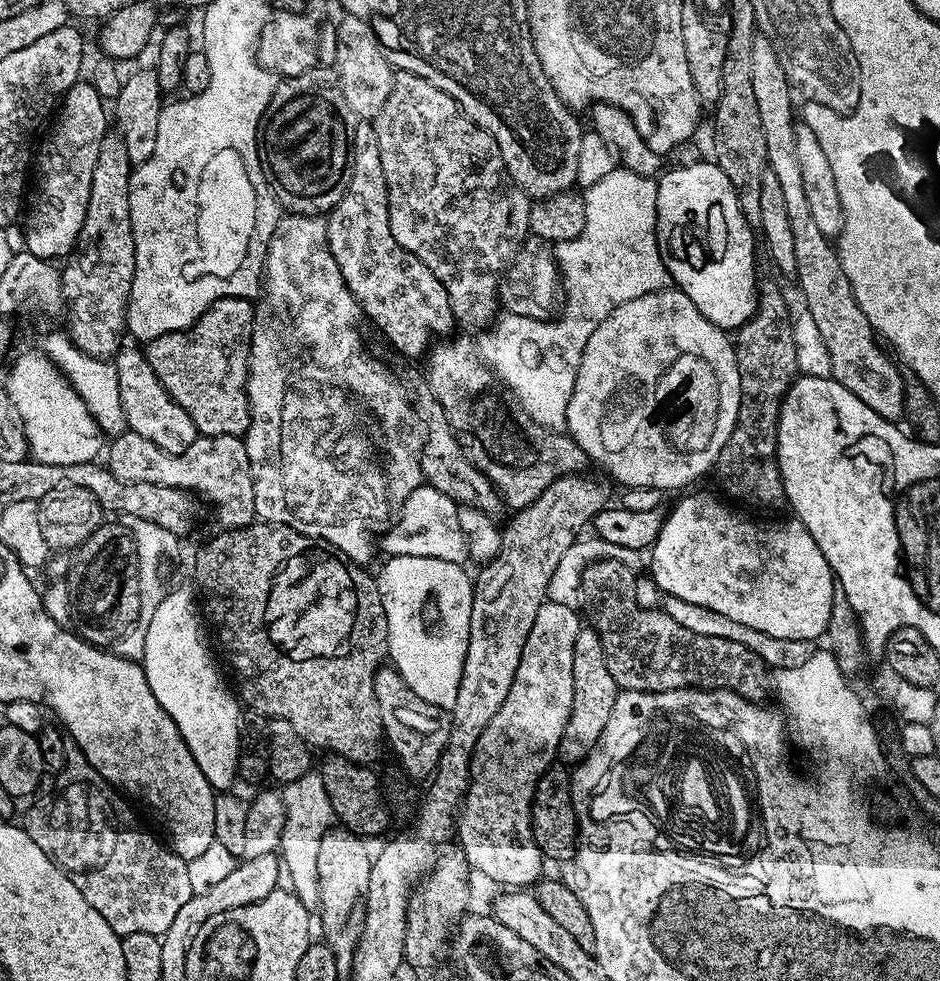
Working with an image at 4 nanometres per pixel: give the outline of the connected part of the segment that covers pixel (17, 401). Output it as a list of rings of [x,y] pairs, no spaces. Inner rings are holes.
[[[42,351],[26,352],[17,358],[4,391],[21,421],[33,459],[46,465],[82,465],[101,457],[106,446],[103,430],[64,373]]]

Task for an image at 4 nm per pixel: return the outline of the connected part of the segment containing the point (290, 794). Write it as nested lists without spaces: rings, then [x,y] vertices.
[[[319,771],[307,772],[302,778],[283,785],[282,795],[286,806],[286,826],[282,834],[280,852],[286,874],[292,878],[291,891],[312,914],[319,909],[318,894],[318,848],[322,846],[322,838],[334,824],[330,798],[326,798],[326,786],[322,786]]]

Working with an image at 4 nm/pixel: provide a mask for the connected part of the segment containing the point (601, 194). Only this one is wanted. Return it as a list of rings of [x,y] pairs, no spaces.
[[[619,166],[613,167],[602,182],[594,182],[583,193],[586,206],[586,226],[582,234],[573,240],[561,240],[555,245],[556,262],[562,273],[562,288],[568,292],[568,305],[564,313],[550,320],[522,318],[518,314],[504,314],[479,337],[478,351],[485,364],[492,369],[497,381],[516,395],[516,401],[530,414],[535,424],[555,432],[568,427],[566,410],[570,406],[570,394],[574,390],[574,378],[582,362],[582,350],[590,342],[590,334],[618,306],[642,294],[657,292],[669,287],[670,277],[660,257],[656,241],[656,185],[651,176],[634,174]]]

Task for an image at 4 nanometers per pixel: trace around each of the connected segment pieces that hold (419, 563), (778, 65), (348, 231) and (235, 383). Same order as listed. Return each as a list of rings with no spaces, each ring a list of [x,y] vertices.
[[[388,556],[385,559],[384,569],[378,575],[380,586],[380,597],[382,606],[386,610],[386,622],[388,623],[388,656],[397,672],[402,674],[406,686],[418,694],[426,702],[445,710],[451,710],[454,706],[454,698],[458,698],[458,682],[462,678],[462,666],[466,662],[466,646],[470,642],[470,606],[472,605],[472,585],[473,577],[468,576],[467,567],[464,564],[455,564],[454,562],[442,562],[442,558],[433,556]]]
[[[763,34],[754,38],[752,85],[754,98],[758,102],[758,115],[762,118],[762,134],[766,134],[767,169],[778,178],[778,186],[782,186],[786,215],[790,218],[790,231],[794,234],[795,279],[800,280],[803,307],[813,315],[827,353],[830,354],[831,377],[846,386],[854,398],[862,398],[862,402],[870,406],[874,414],[893,422],[899,421],[904,415],[905,377],[900,377],[901,369],[897,361],[878,343],[866,314],[862,314],[862,306],[858,306],[854,298],[850,278],[846,278],[846,270],[842,270],[837,249],[828,245],[831,244],[829,239],[818,230],[810,214],[796,149],[798,120],[792,117],[794,89],[786,78],[786,70],[782,70],[782,62],[778,62],[774,46]]]
[[[360,122],[356,125],[352,139],[350,186],[346,186],[346,194],[342,194],[342,198],[333,206],[331,212],[327,213],[326,219],[330,254],[334,254],[334,262],[338,262],[338,270],[342,270],[342,278],[350,294],[354,294],[354,298],[360,303],[361,313],[367,319],[369,316],[384,331],[385,338],[402,355],[423,357],[429,351],[433,338],[448,338],[453,335],[452,327],[457,327],[458,321],[452,312],[446,286],[442,286],[442,282],[434,278],[430,266],[426,266],[418,258],[414,258],[414,254],[398,246],[390,230],[386,174],[382,171],[382,154],[378,154],[378,138],[371,122]]]
[[[227,296],[216,300],[193,324],[183,332],[162,334],[147,341],[144,357],[150,362],[150,370],[158,374],[158,382],[190,414],[197,433],[201,436],[243,437],[250,426],[250,402],[248,401],[248,359],[252,345],[252,323],[256,310],[252,300]]]

